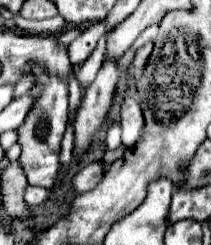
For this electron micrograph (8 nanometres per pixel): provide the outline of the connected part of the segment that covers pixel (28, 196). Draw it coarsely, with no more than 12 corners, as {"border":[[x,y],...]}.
{"border":[[29,186],[25,190],[25,202],[39,206],[51,196],[49,190]]}

